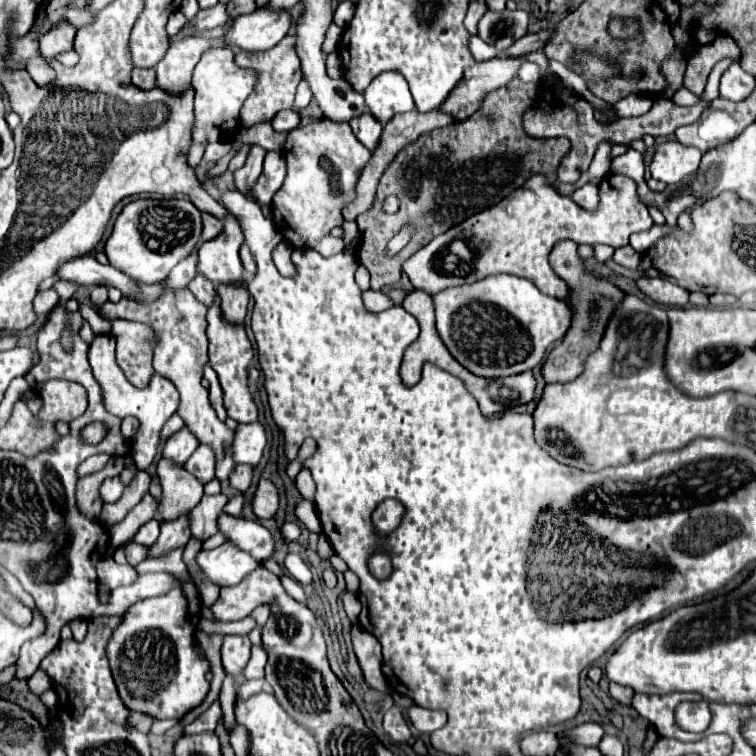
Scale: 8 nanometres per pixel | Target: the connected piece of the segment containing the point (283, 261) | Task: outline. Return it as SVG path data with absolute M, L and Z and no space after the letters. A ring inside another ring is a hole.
M280 241L272 251L272 259L274 259L274 263L276 263L276 267L282 275L294 275L294 267L292 267L292 261L290 261L290 251L292 251L292 245L288 241Z

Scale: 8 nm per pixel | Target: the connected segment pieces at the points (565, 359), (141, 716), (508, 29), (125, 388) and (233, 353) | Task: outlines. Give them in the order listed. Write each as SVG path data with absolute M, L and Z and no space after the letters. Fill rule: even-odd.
M572 241L558 243L552 249L550 263L552 263L552 269L566 281L566 285L570 289L572 323L570 323L562 343L558 343L550 351L550 357L546 359L544 367L542 367L542 375L544 375L546 383L556 383L556 381L564 383L564 381L576 379L584 371L586 359L598 349L598 345L600 345L600 341L604 337L604 331L608 327L608 321L610 321L616 305L622 303L626 293L622 289L618 289L614 283L610 283L606 279L600 279L600 277L594 277L592 273L588 273L586 267L584 267L582 257L578 255L578 245L572 243Z
M134 713L132 719L128 719L128 723L132 727L136 727L138 731L144 731L144 733L150 733L150 727L154 723L154 717L152 715L146 715L146 713Z
M524 9L502 13L486 11L486 15L478 23L478 35L482 41L494 45L498 53L502 53L528 33L528 21L530 13Z
M96 335L96 339L92 341L90 345L90 351L88 351L88 361L90 361L90 367L94 371L94 377L98 379L98 383L102 385L102 391L104 391L104 399L108 403L108 411L120 419L132 415L140 421L140 429L136 433L136 437L132 439L132 457L138 465L138 469L146 471L156 455L158 455L158 449L160 449L160 431L164 427L164 423L178 411L178 405L180 405L180 395L178 395L178 389L174 387L174 383L158 373L152 375L150 383L144 387L144 389L138 389L134 387L124 371L120 369L120 365L116 363L116 337L114 335Z
M216 303L216 307L208 309L208 357L210 357L210 365L212 369L218 373L220 377L220 385L224 391L224 407L228 411L228 417L236 419L238 423L256 423L258 421L258 407L252 399L250 387L248 387L248 365L254 357L252 353L252 343L246 337L246 331L242 325L230 325L224 323L222 319L222 311Z

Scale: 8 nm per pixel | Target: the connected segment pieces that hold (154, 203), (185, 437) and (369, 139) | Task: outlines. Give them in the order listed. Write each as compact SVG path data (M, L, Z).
M138 199L128 203L116 219L114 231L106 241L110 265L140 283L162 281L176 263L188 257L202 241L202 213L188 199Z
M182 427L178 433L174 433L174 435L164 443L162 457L174 459L176 463L186 463L188 457L194 453L194 449L196 449L198 445L200 445L200 443L198 443L196 435L194 435L188 427Z
M362 115L360 119L352 119L350 127L352 127L354 135L358 137L358 141L366 149L374 151L378 147L380 135L382 135L382 127L380 127L380 123L376 123L376 119L372 119L372 115Z

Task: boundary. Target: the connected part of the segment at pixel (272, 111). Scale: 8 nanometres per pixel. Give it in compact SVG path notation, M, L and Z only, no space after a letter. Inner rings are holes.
M286 35L278 45L274 45L268 51L260 51L260 53L236 53L236 65L240 67L248 67L248 69L256 69L258 71L258 83L252 91L252 95L244 101L242 113L240 113L240 121L242 127L252 127L256 123L264 123L264 121L272 121L272 117L282 111L282 109L292 109L294 103L294 95L296 95L296 87L302 81L300 75L300 59L294 51L294 35Z

